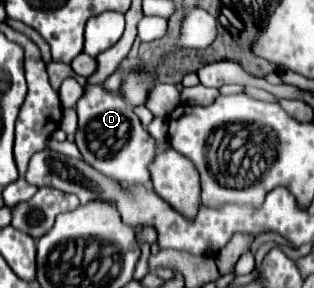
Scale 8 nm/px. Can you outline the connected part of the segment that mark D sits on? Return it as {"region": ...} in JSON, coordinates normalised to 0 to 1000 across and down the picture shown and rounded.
{"region":[[[325,295],[274,302],[248,365],[248,455],[242,503],[274,566],[287,566],[325,608],[408,635],[478,649],[478,566],[497,545],[497,490],[452,441],[420,372],[376,330],[331,316]]]}

